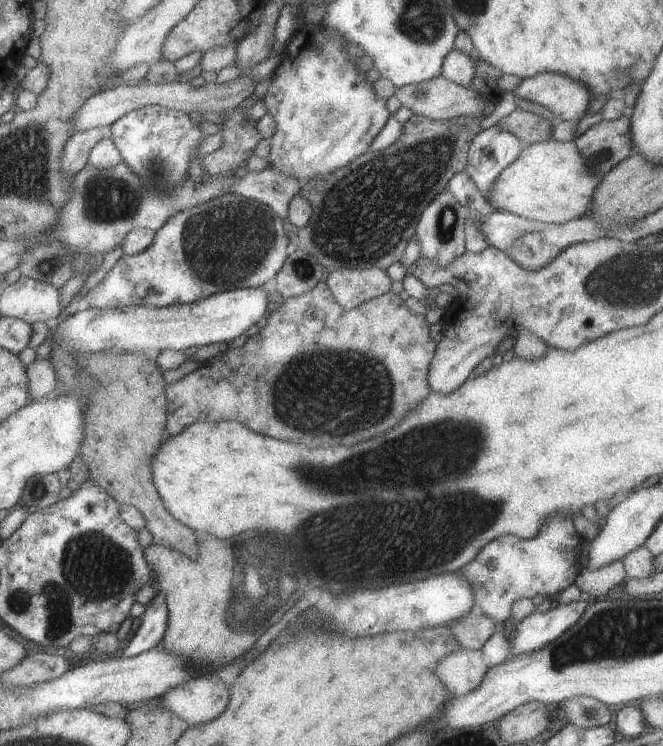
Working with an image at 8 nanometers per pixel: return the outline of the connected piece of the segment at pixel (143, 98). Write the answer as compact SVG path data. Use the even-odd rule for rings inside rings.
M243 74L236 80L226 83L208 83L202 87L193 87L190 82L171 83L171 84L150 84L140 81L134 84L119 83L111 89L100 92L92 96L71 118L73 128L77 131L85 131L95 127L112 126L117 120L129 114L133 110L145 108L147 105L159 105L173 110L183 112L199 112L223 114L228 110L238 107L245 98L255 94L257 83L251 74Z

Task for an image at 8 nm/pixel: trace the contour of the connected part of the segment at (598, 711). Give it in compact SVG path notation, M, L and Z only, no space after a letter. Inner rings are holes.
M574 696L562 702L558 709L567 714L569 723L577 727L591 729L605 726L611 720L611 712L606 704L593 697Z

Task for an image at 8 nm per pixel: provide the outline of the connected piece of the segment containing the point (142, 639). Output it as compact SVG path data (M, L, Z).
M161 590L153 604L147 607L134 637L118 656L135 657L153 650L167 636L167 630L169 630L169 606L167 606L167 594Z

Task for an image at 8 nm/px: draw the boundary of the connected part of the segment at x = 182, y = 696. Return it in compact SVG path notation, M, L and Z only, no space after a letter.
M216 673L199 676L167 692L158 702L185 718L190 726L215 720L227 710L231 702L231 685Z

